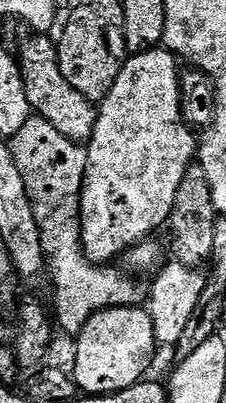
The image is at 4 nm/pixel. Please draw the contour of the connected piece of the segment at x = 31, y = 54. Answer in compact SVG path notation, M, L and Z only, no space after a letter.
M34 36L31 42L22 46L20 65L22 69L22 84L26 87L26 98L30 109L35 115L43 117L56 128L61 135L74 142L85 143L92 136L94 125L98 119L95 103L90 102L68 80L64 80L64 72L60 72L58 63L58 47L49 37Z

